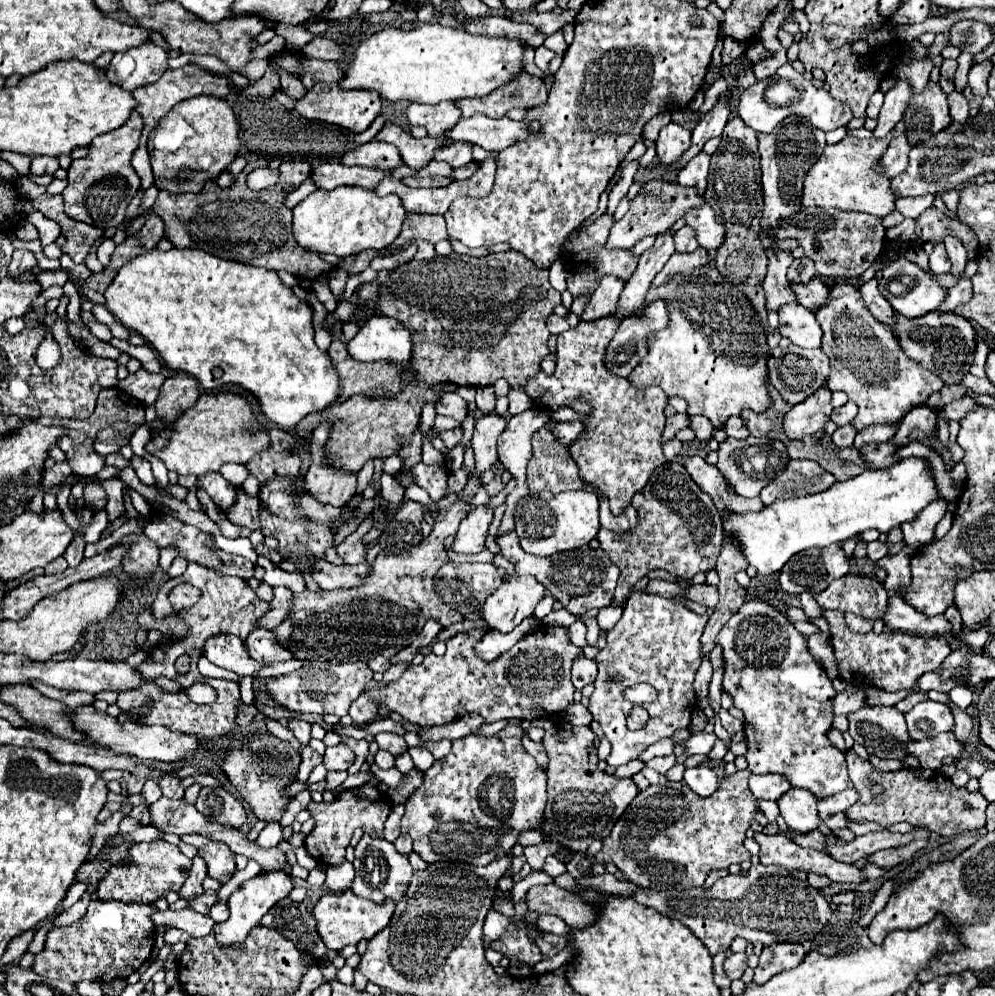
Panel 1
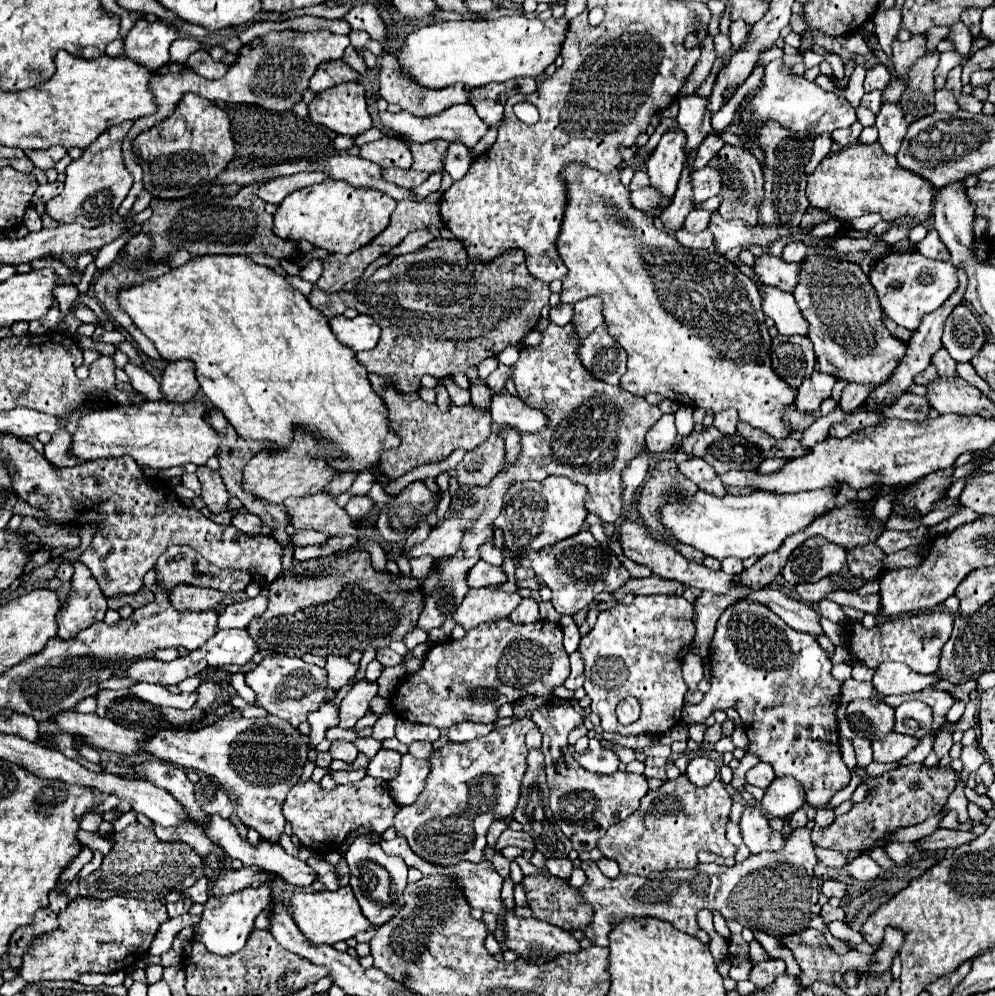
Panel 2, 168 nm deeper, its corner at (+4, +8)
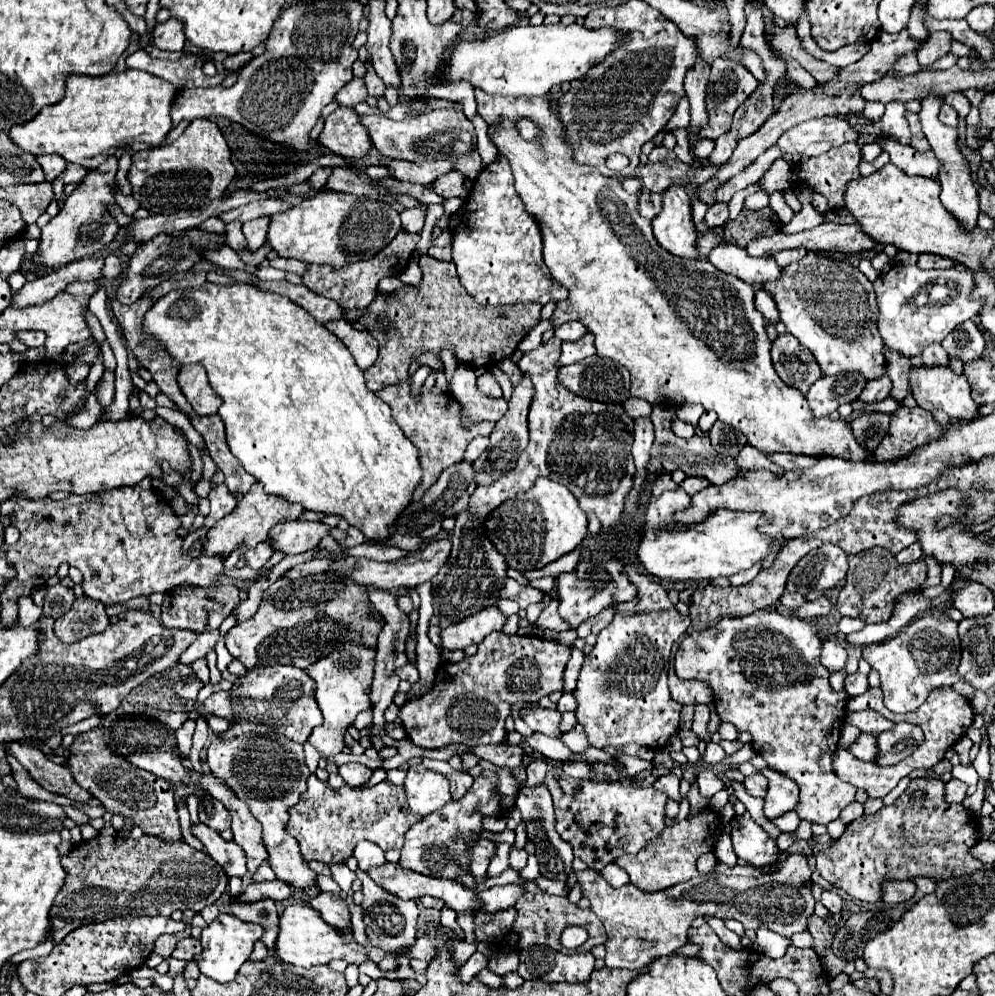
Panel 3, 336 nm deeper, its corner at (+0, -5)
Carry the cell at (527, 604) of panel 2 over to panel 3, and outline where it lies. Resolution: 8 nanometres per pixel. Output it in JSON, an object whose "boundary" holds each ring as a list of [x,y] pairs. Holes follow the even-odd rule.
{"boundary":[[[553,599],[553,603],[537,617],[537,621],[533,623],[533,631],[535,633],[543,633],[545,629],[555,629],[555,631],[565,631],[569,629],[569,625],[559,617],[557,613],[557,599]]]}

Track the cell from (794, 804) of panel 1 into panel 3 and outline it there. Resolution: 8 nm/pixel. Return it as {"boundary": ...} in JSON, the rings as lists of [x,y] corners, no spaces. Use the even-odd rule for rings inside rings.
{"boundary":[[[765,769],[761,773],[769,779],[769,791],[765,795],[765,817],[773,821],[775,817],[793,811],[797,807],[797,797],[799,797],[797,783],[771,769]]]}

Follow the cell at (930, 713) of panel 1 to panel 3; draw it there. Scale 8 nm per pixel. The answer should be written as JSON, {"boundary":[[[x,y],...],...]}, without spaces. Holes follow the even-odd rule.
{"boundary":[[[897,723],[891,731],[885,731],[877,735],[879,743],[879,765],[895,765],[901,759],[905,759],[917,745],[923,741],[923,733],[919,725],[913,723]]]}

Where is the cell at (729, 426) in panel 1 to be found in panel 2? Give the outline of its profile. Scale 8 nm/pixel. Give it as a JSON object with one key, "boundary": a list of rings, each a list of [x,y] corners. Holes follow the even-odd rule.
{"boundary":[[[727,408],[727,410],[721,410],[721,412],[715,414],[713,426],[715,426],[719,432],[723,432],[725,436],[731,436],[731,434],[735,434],[735,430],[737,430],[737,422],[739,422],[737,412],[735,412],[733,408]]]}

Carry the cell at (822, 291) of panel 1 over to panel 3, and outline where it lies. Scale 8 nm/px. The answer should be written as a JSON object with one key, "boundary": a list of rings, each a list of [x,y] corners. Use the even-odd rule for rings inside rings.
{"boundary":[[[729,243],[715,247],[709,261],[723,273],[735,275],[741,281],[757,287],[765,285],[765,281],[777,281],[777,277],[781,277],[781,267],[777,261],[773,261],[773,257],[749,257],[745,249]]]}

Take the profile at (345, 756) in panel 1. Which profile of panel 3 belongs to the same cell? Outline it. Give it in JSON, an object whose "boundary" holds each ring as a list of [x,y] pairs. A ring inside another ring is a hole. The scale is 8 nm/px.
{"boundary":[[[345,763],[339,767],[339,775],[349,787],[361,787],[371,777],[371,773],[373,771],[361,763]]]}

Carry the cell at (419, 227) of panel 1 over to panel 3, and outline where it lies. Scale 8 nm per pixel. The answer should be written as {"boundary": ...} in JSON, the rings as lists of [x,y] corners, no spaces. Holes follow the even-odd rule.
{"boundary":[[[401,229],[397,233],[397,237],[381,253],[377,253],[373,259],[357,261],[357,263],[352,263],[351,265],[347,265],[347,267],[339,269],[334,269],[331,265],[309,265],[307,273],[303,275],[303,283],[313,293],[329,297],[329,299],[337,301],[345,309],[363,309],[363,307],[367,307],[375,299],[377,283],[383,277],[397,275],[397,273],[401,273],[409,265],[409,259],[413,255],[419,239],[421,239],[419,233],[407,233],[407,231]]]}

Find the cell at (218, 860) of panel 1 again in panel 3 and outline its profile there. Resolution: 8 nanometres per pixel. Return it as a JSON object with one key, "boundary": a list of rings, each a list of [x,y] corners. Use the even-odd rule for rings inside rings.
{"boundary":[[[99,727],[75,737],[71,745],[71,757],[67,759],[67,767],[71,769],[75,781],[83,789],[87,789],[93,797],[97,797],[111,813],[131,817],[135,825],[143,829],[145,835],[161,837],[161,841],[183,839],[173,785],[169,785],[169,781],[161,777],[153,777],[153,773],[145,773],[143,769],[129,765],[125,759],[115,755],[107,747],[103,731]]]}

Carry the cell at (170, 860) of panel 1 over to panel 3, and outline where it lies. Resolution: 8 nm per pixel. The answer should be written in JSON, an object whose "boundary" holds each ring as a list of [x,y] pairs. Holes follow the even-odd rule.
{"boundary":[[[97,835],[95,839],[87,843],[73,845],[73,849],[61,857],[63,867],[67,869],[67,879],[61,889],[61,893],[55,897],[53,909],[51,909],[51,937],[53,941],[61,941],[67,933],[77,929],[79,925],[87,925],[93,921],[107,921],[117,915],[163,915],[169,917],[173,911],[193,909],[201,911],[209,905],[213,905],[227,887],[227,875],[225,871],[203,851],[197,851],[189,847],[185,841],[179,843],[165,843],[157,837],[141,837],[141,839],[115,839],[105,845],[105,837]]]}

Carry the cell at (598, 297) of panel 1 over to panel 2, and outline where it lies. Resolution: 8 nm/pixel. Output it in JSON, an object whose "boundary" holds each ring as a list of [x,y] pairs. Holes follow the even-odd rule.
{"boundary":[[[597,296],[579,300],[575,304],[575,316],[571,320],[577,338],[587,338],[597,326],[603,324],[601,320],[601,300]]]}

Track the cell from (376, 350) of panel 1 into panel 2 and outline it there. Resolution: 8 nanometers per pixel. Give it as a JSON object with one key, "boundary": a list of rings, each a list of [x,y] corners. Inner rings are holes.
{"boundary":[[[365,314],[351,320],[345,316],[333,316],[329,324],[341,344],[347,344],[353,352],[371,350],[379,340],[379,328],[375,320]]]}

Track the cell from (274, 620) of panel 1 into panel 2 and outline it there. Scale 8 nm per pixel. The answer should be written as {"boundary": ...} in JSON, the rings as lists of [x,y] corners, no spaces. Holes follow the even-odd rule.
{"boundary":[[[263,588],[261,594],[257,598],[253,598],[253,600],[229,604],[227,608],[221,610],[221,614],[217,618],[217,628],[219,630],[245,628],[245,624],[249,624],[255,616],[265,612],[265,600],[267,600],[267,588]]]}

